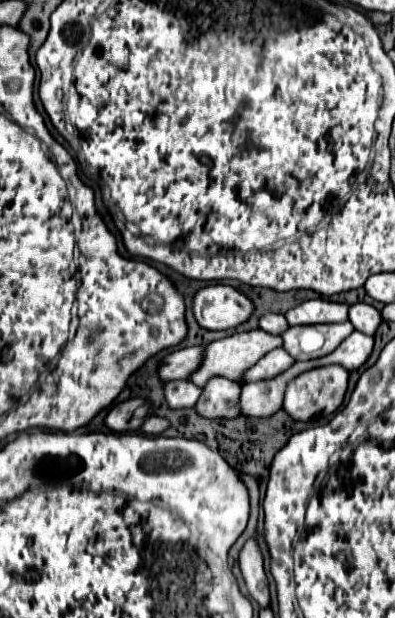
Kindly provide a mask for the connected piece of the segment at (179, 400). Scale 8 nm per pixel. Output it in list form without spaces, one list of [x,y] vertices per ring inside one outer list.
[[[168,381],[164,383],[164,399],[170,409],[184,409],[184,407],[194,407],[198,401],[200,387],[194,383],[186,381]]]

